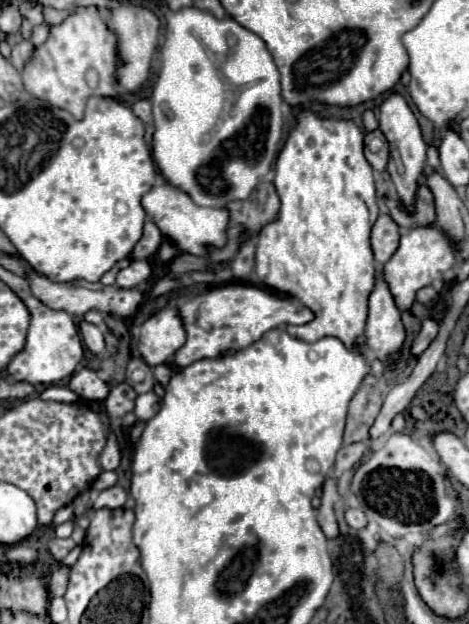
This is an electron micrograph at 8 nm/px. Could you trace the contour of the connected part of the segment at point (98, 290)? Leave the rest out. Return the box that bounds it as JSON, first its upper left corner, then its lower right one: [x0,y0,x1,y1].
[27,269,143,317]

